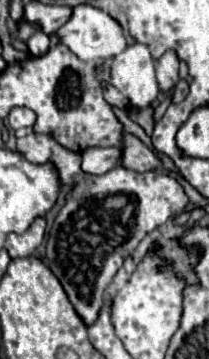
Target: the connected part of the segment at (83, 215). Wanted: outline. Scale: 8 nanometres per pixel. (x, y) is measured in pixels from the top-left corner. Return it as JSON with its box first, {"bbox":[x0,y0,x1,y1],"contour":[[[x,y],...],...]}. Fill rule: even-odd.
{"bbox":[18,134,188,326],"contour":[[[28,134],[18,138],[18,150],[30,162],[54,162],[60,176],[72,176],[76,180],[74,190],[68,194],[66,206],[56,216],[48,242],[46,260],[54,276],[64,286],[68,300],[86,326],[98,318],[98,310],[104,306],[104,290],[120,270],[124,262],[124,244],[138,244],[148,232],[164,224],[172,214],[180,214],[188,196],[182,186],[158,172],[134,172],[124,166],[116,166],[102,176],[82,172],[82,156],[66,150],[48,134]]]}

